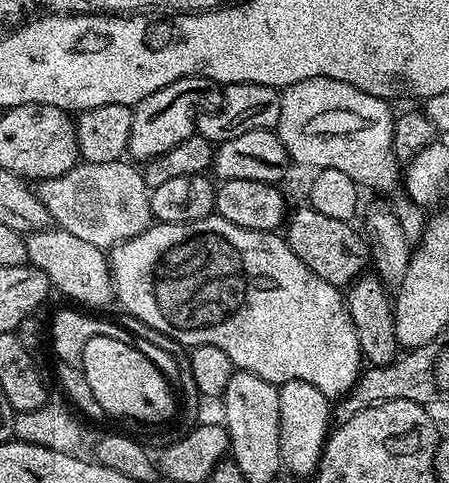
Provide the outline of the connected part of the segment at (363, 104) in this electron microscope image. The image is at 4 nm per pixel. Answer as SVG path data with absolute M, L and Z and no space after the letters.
M311 78L283 87L282 116L278 133L289 159L316 170L338 168L361 188L392 186L401 181L401 167L396 167L393 151L394 111L385 99L370 96L354 84L333 78Z

